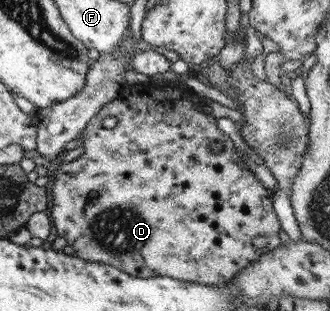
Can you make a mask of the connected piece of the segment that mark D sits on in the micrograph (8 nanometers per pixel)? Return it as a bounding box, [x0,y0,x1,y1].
[52,81,282,289]

